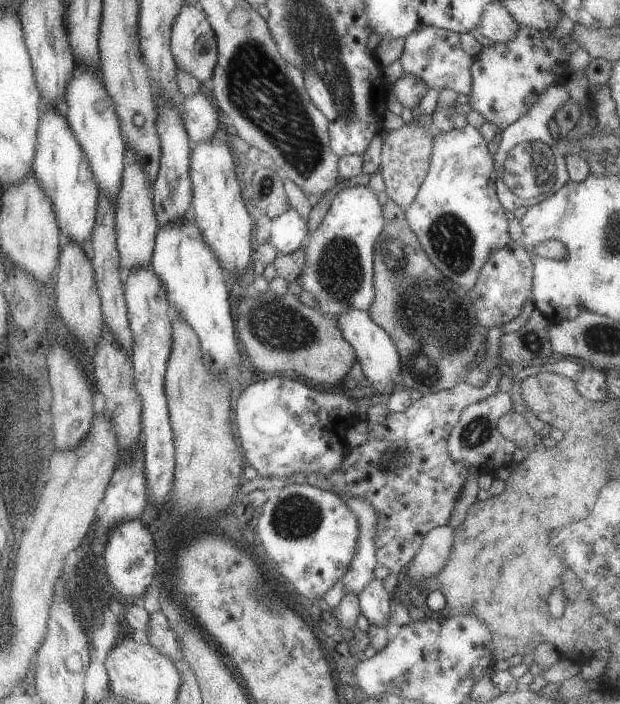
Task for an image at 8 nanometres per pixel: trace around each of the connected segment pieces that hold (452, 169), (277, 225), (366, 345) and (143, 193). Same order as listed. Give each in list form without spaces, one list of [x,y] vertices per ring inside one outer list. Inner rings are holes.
[[[470,124],[460,129],[452,128],[448,132],[437,133],[434,148],[432,148],[432,158],[430,158],[430,170],[418,189],[416,198],[405,210],[408,224],[418,237],[432,264],[448,280],[466,290],[476,286],[478,274],[482,266],[486,264],[486,260],[490,258],[490,254],[495,250],[500,250],[511,241],[508,236],[509,220],[506,218],[506,210],[498,200],[499,176],[495,168],[495,158],[486,144],[479,128]]]
[[[290,208],[284,214],[272,219],[268,240],[278,252],[290,254],[304,245],[307,221],[296,209]]]
[[[358,308],[346,310],[346,314],[340,314],[337,317],[337,321],[339,322],[342,336],[354,348],[358,362],[360,362],[363,370],[365,381],[371,382],[379,394],[391,394],[397,391],[399,386],[394,383],[392,376],[401,372],[401,360],[398,348],[396,348],[392,338],[388,336],[388,333],[370,318],[368,311],[358,310]]]
[[[127,148],[124,156],[123,176],[120,184],[122,186],[115,201],[116,246],[120,254],[120,272],[125,276],[125,273],[132,270],[134,266],[149,266],[154,250],[155,234],[160,224],[158,224],[152,202],[153,183],[146,178],[142,164],[138,162],[134,150],[130,148]]]

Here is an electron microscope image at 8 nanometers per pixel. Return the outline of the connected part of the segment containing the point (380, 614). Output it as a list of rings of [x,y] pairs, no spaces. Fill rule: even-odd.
[[[372,578],[368,586],[364,586],[359,594],[359,604],[362,614],[371,624],[376,626],[392,625],[392,607],[390,606],[391,593],[384,588],[384,582]]]

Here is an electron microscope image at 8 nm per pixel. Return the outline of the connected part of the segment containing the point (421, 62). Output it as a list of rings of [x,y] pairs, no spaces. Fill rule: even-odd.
[[[434,26],[419,27],[406,37],[405,46],[399,57],[403,74],[410,74],[416,80],[434,90],[454,90],[456,94],[470,96],[472,90],[471,66],[474,57],[462,50],[461,34]]]

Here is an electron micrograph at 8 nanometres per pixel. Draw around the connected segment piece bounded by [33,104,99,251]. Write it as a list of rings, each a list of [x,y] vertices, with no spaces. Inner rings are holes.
[[[50,104],[43,109],[44,112],[38,124],[36,154],[33,162],[34,176],[54,206],[54,214],[56,214],[63,241],[70,240],[84,247],[85,251],[89,251],[92,230],[96,222],[98,186],[92,178],[86,154],[74,138],[74,132],[70,130],[65,112]]]

